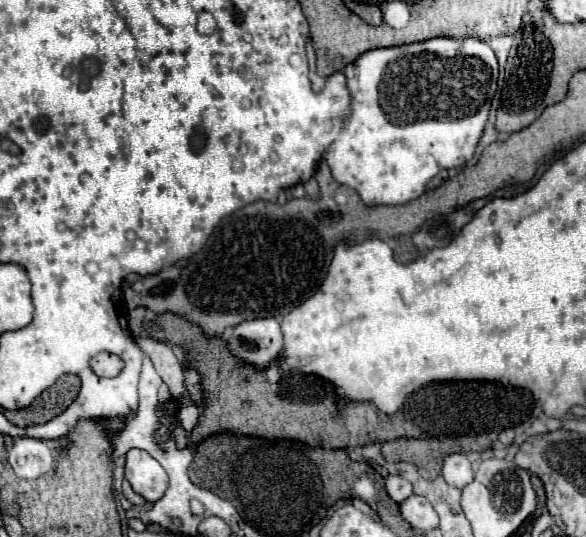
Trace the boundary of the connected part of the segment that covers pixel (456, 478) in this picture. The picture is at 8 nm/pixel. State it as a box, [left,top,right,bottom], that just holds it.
[442,453,472,489]

